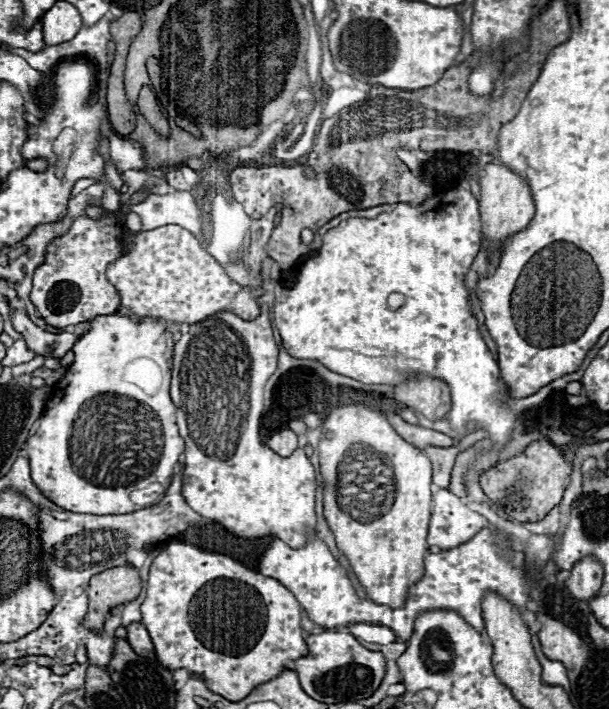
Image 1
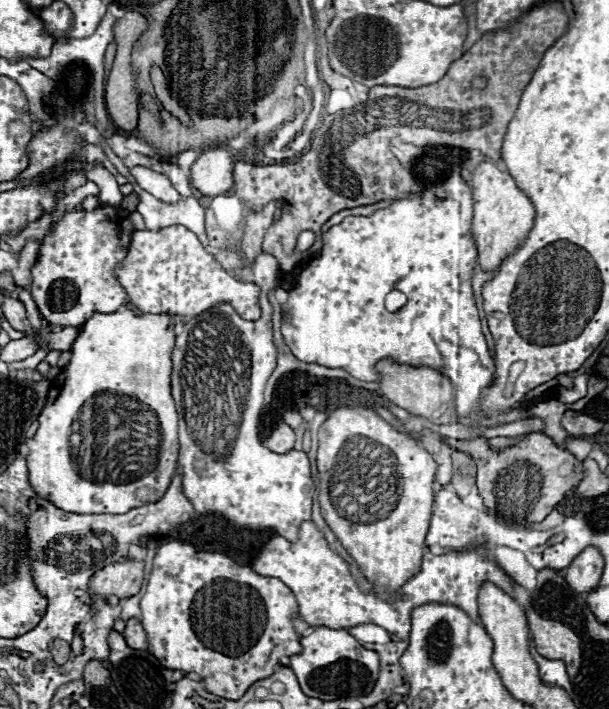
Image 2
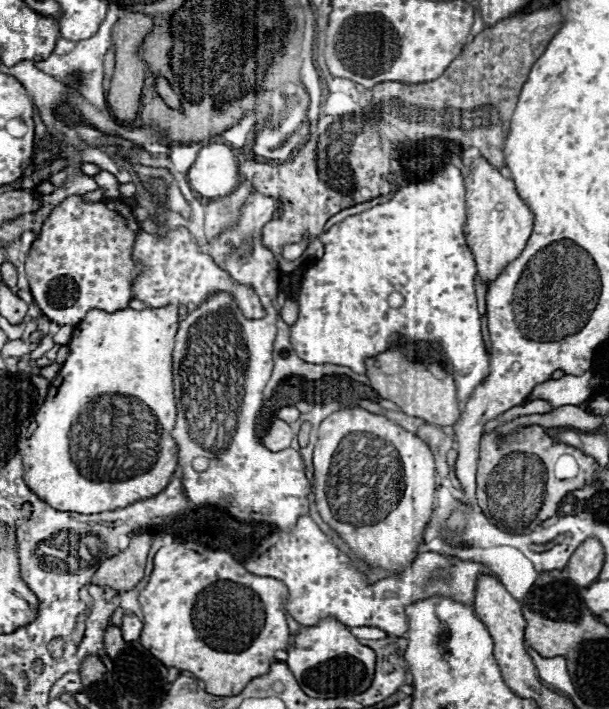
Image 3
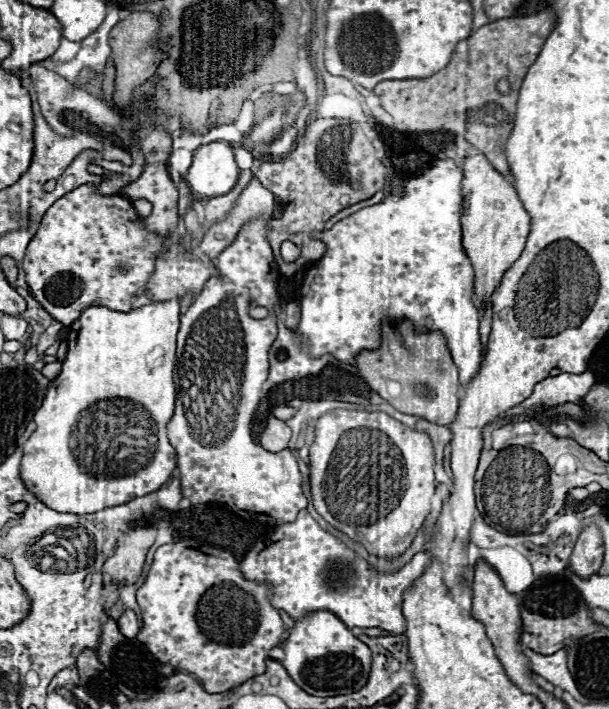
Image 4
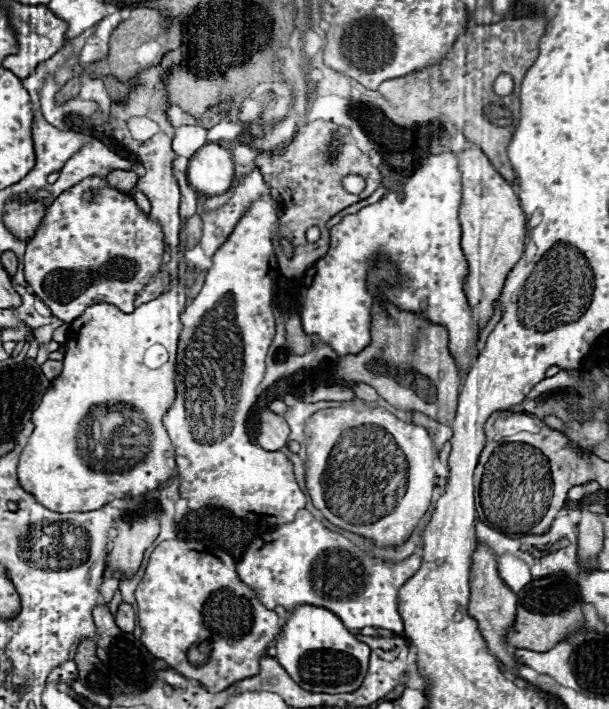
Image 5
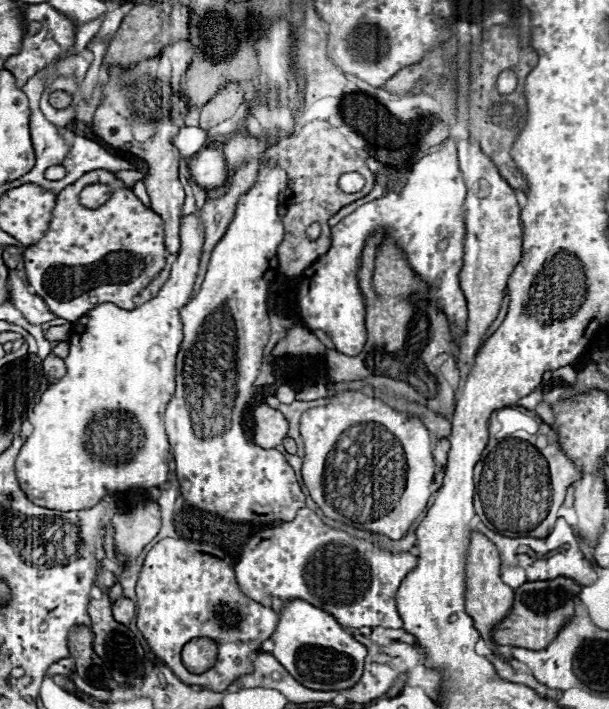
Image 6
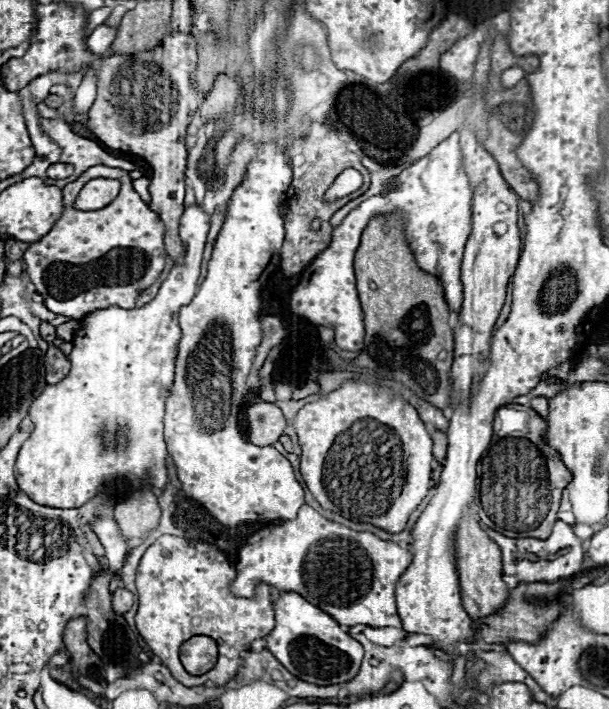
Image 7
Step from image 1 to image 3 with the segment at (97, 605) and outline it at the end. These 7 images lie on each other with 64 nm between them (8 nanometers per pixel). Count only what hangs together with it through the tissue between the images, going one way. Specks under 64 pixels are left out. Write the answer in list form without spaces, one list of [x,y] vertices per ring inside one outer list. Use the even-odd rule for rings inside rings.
[[[152,534],[132,536],[128,550],[100,564],[100,568],[92,576],[92,584],[104,590],[112,588],[116,592],[134,590],[136,584],[144,578],[144,566],[146,566],[146,554],[150,550],[150,542],[152,542]]]

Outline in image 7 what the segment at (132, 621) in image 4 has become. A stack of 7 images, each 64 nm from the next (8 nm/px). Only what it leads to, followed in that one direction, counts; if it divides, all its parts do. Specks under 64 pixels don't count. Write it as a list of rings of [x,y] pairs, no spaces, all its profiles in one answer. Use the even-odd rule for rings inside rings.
[[[118,588],[116,592],[114,592],[114,596],[112,596],[112,606],[114,606],[114,612],[116,614],[126,614],[130,608],[132,608],[132,602],[134,602],[134,596],[128,592],[128,590],[124,590],[124,588]]]

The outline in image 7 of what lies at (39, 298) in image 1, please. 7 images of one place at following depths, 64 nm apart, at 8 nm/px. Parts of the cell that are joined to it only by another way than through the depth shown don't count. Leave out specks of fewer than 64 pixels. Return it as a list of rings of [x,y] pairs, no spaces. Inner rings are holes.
[[[94,166],[78,180],[66,184],[62,188],[62,202],[64,210],[52,230],[24,252],[30,282],[44,298],[48,310],[80,320],[104,306],[134,308],[138,294],[152,286],[164,270],[164,224],[158,214],[134,192],[128,172],[108,166]],[[94,178],[120,180],[120,194],[106,208],[94,212],[76,210],[74,200],[78,192]]]

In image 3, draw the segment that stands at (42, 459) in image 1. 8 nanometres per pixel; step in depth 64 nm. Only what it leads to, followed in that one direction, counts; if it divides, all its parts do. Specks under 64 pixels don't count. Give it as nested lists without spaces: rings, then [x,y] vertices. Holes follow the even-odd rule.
[[[166,306],[160,310],[116,310],[116,312],[104,312],[104,310],[90,310],[86,314],[86,318],[74,328],[72,334],[72,342],[70,342],[70,356],[64,362],[64,366],[60,368],[58,376],[50,382],[48,388],[48,396],[46,402],[42,404],[42,408],[36,414],[36,422],[38,428],[32,434],[32,438],[28,440],[28,450],[24,452],[24,480],[28,482],[28,488],[38,496],[44,498],[44,502],[48,502],[50,506],[56,506],[56,510],[64,510],[64,512],[78,512],[78,514],[98,514],[98,512],[108,512],[108,510],[120,510],[126,508],[138,500],[146,500],[152,498],[156,494],[160,494],[174,470],[176,470],[176,460],[178,460],[178,448],[176,442],[172,438],[172,430],[174,430],[174,422],[176,422],[177,407],[174,392],[172,392],[172,350],[174,350],[174,336],[178,330],[178,308],[176,306]]]

